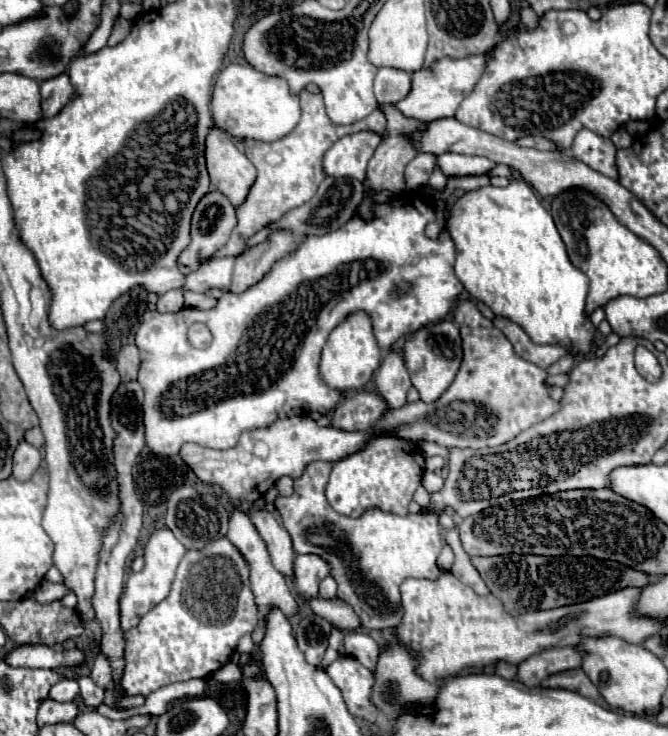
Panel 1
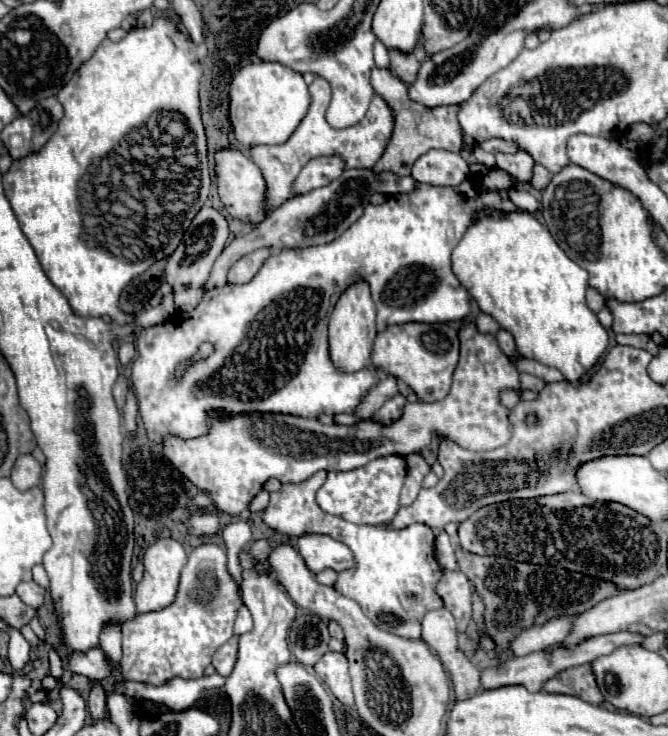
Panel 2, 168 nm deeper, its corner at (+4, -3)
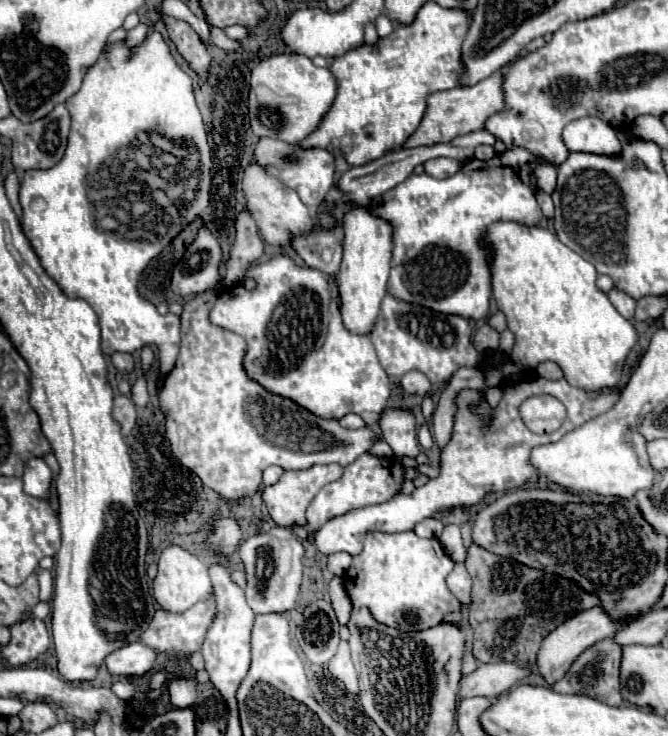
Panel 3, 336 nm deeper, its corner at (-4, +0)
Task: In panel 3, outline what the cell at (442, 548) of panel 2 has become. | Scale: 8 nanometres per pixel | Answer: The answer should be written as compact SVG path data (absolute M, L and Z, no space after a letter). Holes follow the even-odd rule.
M447 525L439 537L445 553L453 559L453 561L463 561L467 555L467 549L463 547L463 539L461 539L461 529L459 525Z

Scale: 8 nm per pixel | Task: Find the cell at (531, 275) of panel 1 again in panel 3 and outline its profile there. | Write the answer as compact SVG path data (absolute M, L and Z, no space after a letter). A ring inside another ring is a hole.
M499 221L485 233L485 243L493 249L493 297L515 333L511 361L523 369L553 361L573 387L585 391L615 389L639 333L595 285L595 267L543 227Z

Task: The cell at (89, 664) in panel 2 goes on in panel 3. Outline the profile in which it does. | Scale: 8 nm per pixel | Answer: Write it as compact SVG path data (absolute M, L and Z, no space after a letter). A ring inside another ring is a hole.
M129 643L105 659L111 675L145 675L157 665L159 653L141 643Z

